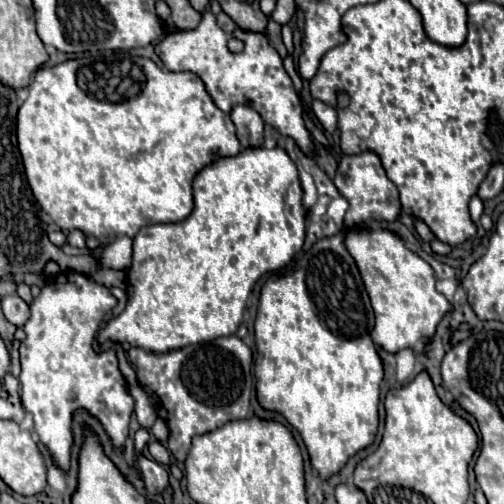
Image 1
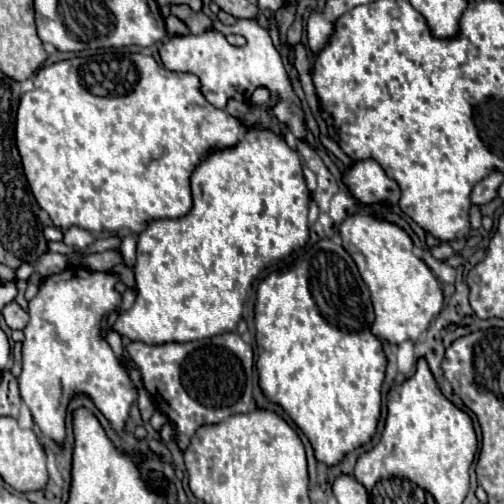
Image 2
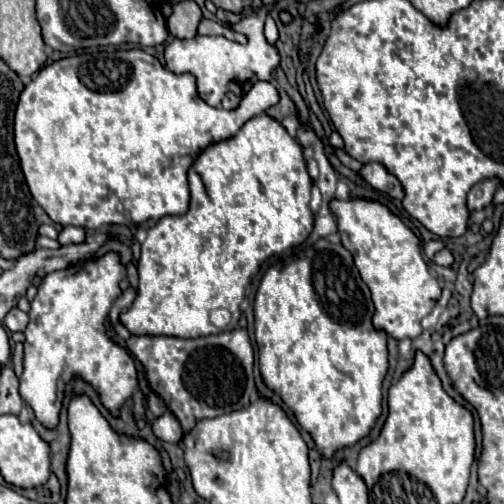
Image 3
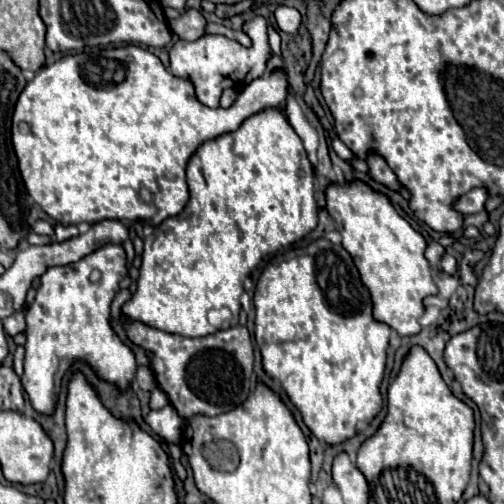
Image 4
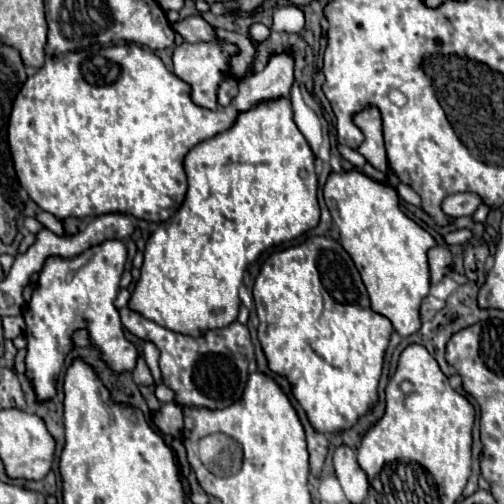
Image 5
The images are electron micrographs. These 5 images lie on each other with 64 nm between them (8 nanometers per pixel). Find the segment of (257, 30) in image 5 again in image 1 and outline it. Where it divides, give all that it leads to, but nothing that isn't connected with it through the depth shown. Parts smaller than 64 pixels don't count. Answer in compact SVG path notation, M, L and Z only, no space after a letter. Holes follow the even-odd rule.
M204 10L202 20L194 30L174 30L174 32L166 34L156 44L154 50L170 72L190 70L190 72L198 74L204 80L208 94L212 96L214 104L220 110L230 112L236 104L246 104L246 106L254 108L264 118L266 124L274 126L280 134L290 136L306 156L316 154L312 136L306 130L304 120L302 120L302 108L300 108L300 100L294 92L292 80L282 66L280 54L270 46L270 42L264 34L256 34L256 32L244 34L239 28L234 30L234 34L226 34L216 24L214 14L210 10ZM230 36L244 40L244 50L240 54L228 52L227 44Z

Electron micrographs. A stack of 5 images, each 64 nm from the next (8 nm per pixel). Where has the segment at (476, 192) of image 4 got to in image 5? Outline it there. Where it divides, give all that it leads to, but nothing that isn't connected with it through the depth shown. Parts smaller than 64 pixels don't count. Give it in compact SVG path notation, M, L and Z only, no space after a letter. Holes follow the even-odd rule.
M464 192L464 194L452 194L442 202L442 208L448 216L460 218L460 216L472 216L476 208L482 204L480 196L474 192Z

